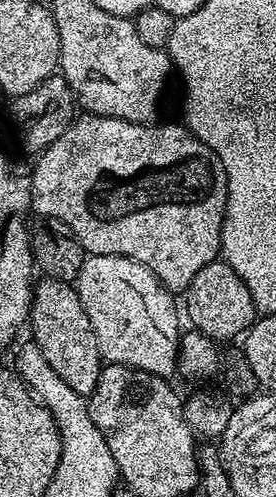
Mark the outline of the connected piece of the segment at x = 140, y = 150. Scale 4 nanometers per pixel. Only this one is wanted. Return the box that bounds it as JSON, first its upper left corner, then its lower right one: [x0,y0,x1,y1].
[29,112,227,292]

